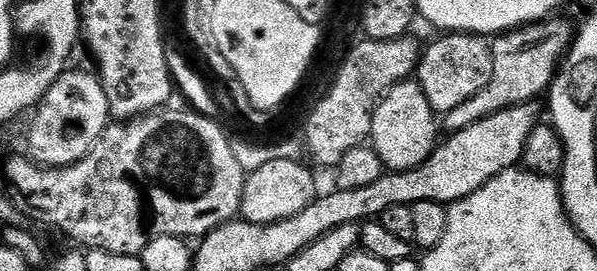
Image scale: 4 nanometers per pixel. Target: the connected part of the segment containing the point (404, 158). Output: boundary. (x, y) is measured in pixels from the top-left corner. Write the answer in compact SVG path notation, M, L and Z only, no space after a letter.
M416 81L396 83L391 90L381 96L376 109L373 110L371 146L379 153L383 165L389 171L410 171L423 165L423 161L427 161L427 157L439 142L437 131L439 132L438 116L431 109L421 86Z

